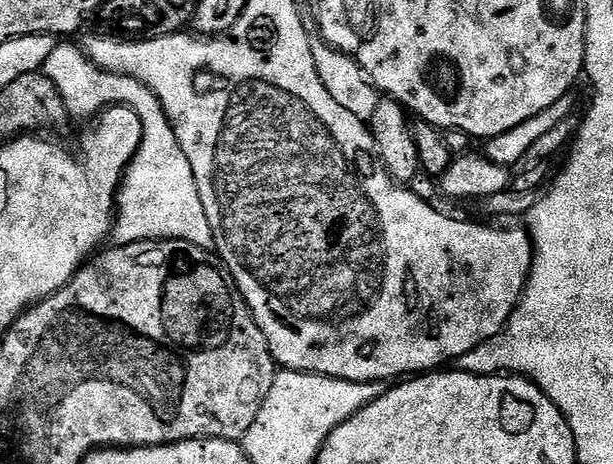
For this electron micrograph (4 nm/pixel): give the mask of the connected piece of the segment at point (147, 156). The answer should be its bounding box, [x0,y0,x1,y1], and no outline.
[43,44,215,250]

